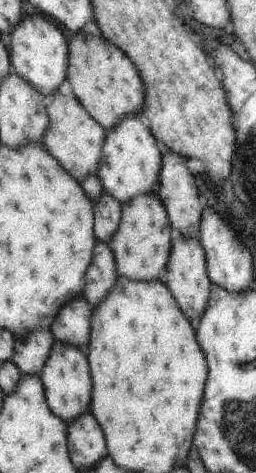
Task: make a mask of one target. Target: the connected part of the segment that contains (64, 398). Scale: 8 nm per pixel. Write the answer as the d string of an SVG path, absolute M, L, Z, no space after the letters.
M55 340L45 368L39 374L39 379L45 391L49 410L66 424L69 421L75 421L81 413L85 413L89 409L91 373L89 373L89 365L87 365L85 355L79 349L75 349L71 345L63 345L61 341Z

